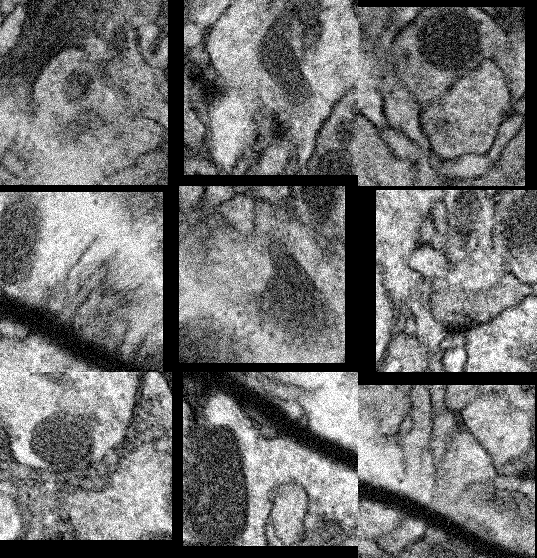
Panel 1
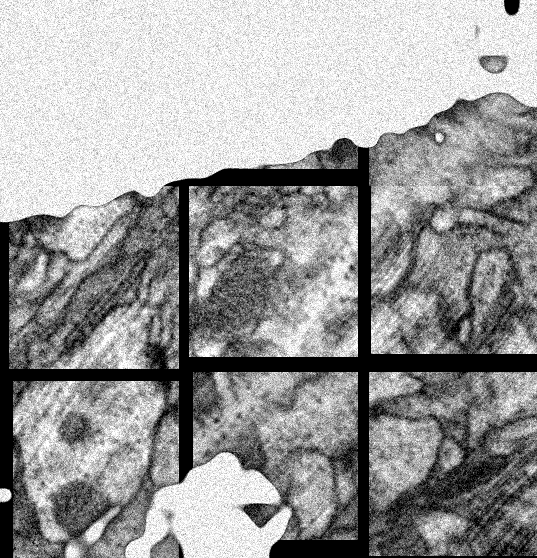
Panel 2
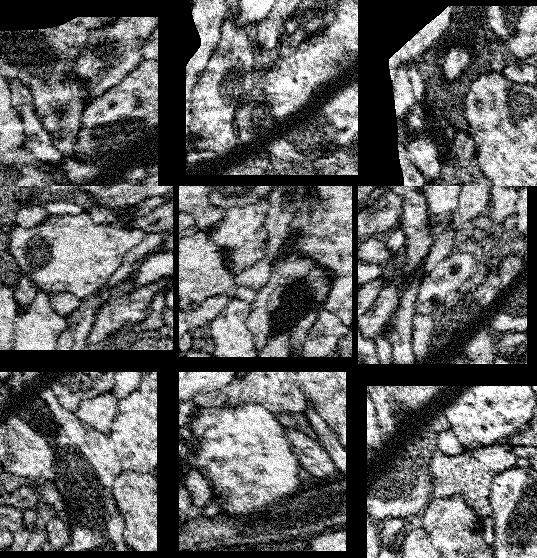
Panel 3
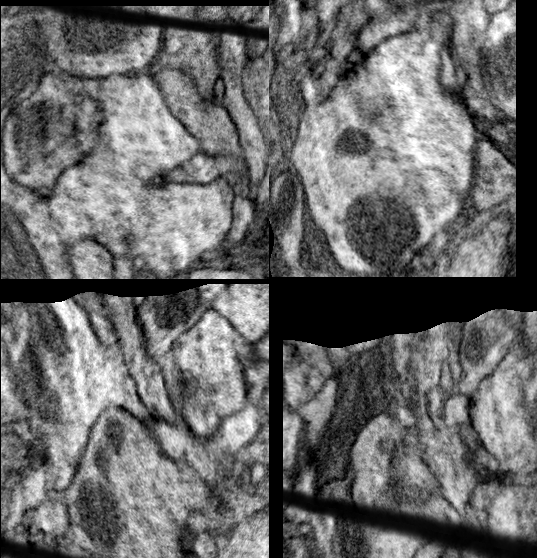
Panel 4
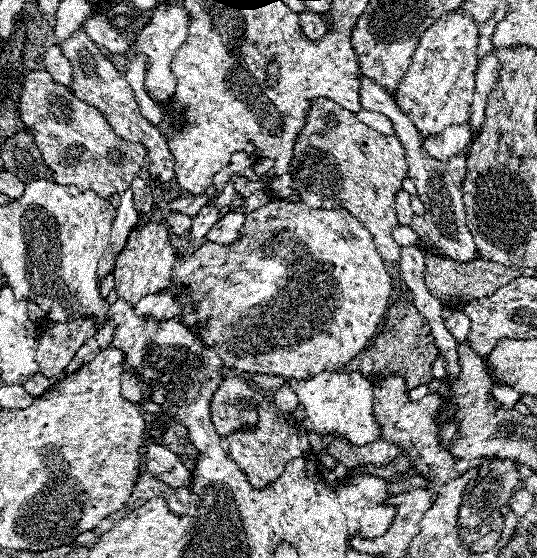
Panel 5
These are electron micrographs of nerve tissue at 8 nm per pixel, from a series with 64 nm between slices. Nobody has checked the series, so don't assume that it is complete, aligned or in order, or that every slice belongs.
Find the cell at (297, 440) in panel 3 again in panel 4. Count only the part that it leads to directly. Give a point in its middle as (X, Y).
(244, 214)

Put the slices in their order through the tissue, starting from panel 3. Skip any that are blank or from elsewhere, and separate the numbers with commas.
3, 2, 4, 1, 5

